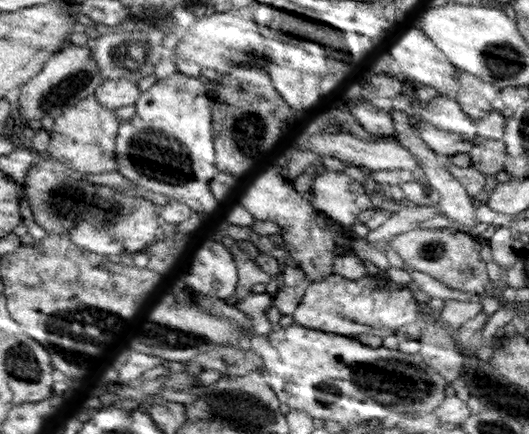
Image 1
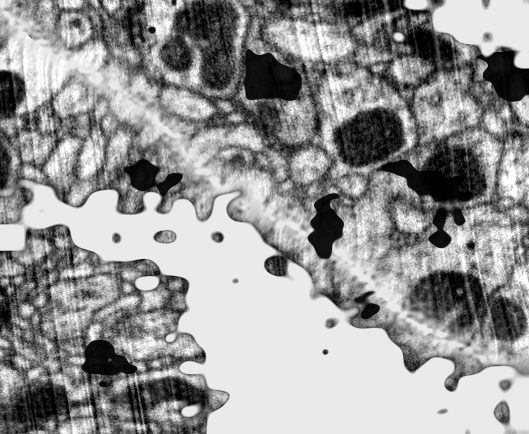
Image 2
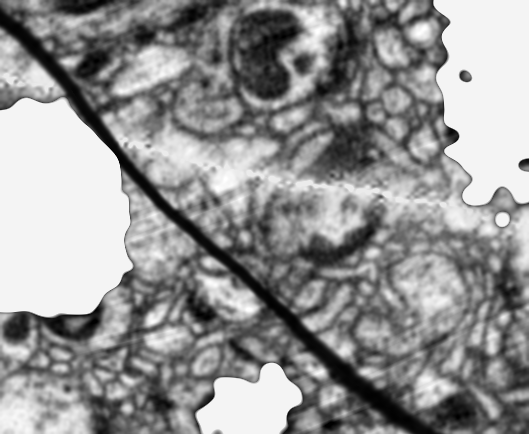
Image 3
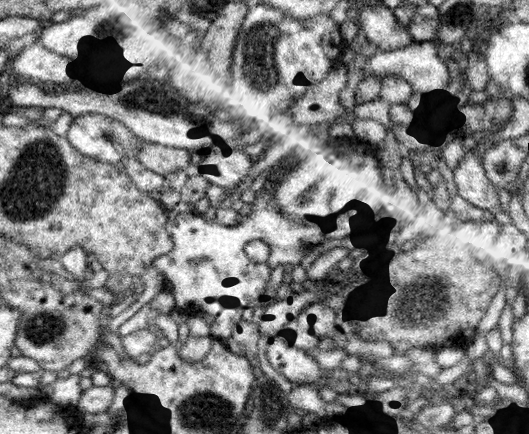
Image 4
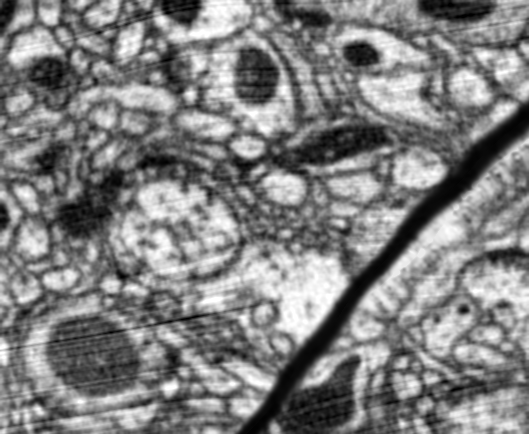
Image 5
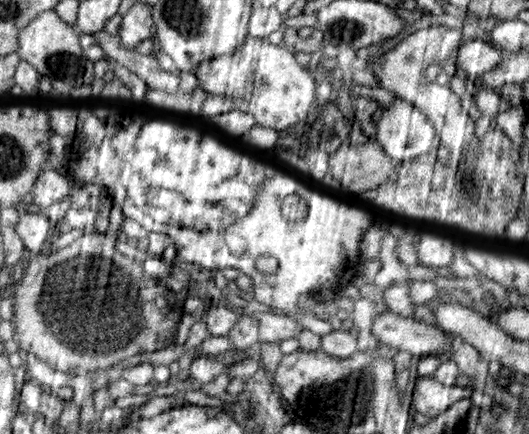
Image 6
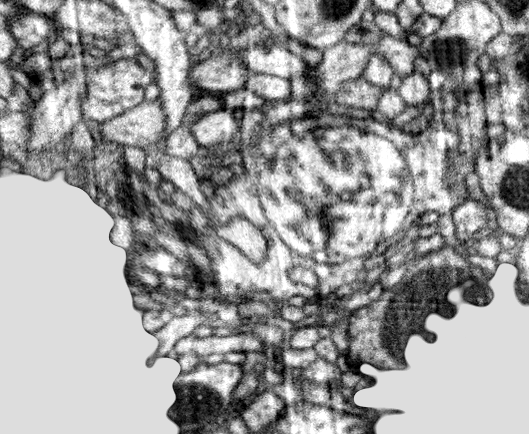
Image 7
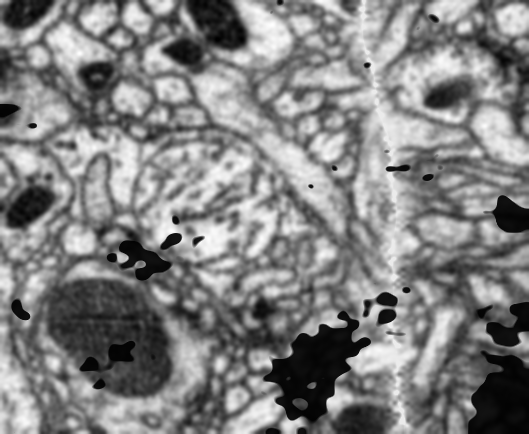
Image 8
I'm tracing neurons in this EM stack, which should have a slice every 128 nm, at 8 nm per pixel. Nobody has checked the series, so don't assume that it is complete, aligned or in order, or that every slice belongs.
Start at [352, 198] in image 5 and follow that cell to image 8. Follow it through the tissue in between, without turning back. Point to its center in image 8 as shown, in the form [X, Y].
[402, 131]

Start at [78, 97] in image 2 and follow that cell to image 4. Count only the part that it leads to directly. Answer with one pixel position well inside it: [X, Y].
[417, 62]

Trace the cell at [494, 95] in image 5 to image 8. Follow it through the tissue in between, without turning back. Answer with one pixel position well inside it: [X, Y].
[512, 20]

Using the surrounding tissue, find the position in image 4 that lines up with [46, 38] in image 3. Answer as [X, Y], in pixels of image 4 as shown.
[42, 5]

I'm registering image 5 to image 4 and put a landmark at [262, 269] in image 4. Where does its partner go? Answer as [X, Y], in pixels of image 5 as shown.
[245, 314]

